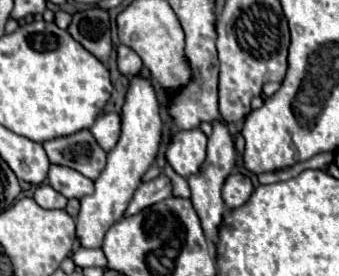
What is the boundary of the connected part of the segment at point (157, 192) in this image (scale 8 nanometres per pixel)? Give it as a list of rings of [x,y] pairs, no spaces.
[[[160,173],[156,179],[146,181],[136,189],[136,193],[134,193],[124,215],[134,215],[134,213],[158,203],[158,201],[168,199],[170,195],[172,195],[172,183],[164,173]]]

